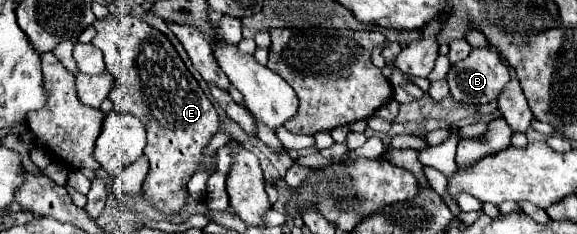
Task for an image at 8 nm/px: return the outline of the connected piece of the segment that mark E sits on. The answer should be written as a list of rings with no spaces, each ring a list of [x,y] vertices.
[[[135,17],[97,21],[93,27],[97,29],[97,35],[91,43],[103,51],[105,67],[115,77],[115,87],[109,95],[115,111],[135,115],[147,129],[145,157],[149,159],[149,173],[143,181],[143,197],[151,201],[157,211],[165,215],[177,215],[185,209],[185,203],[187,203],[185,185],[189,183],[193,173],[199,167],[217,165],[217,155],[205,157],[205,147],[209,145],[211,137],[219,129],[217,111],[213,103],[207,99],[207,95],[201,91],[197,81],[191,77],[181,57],[175,53],[173,45],[163,33],[159,33],[157,29],[149,27],[145,21],[135,19]]]

